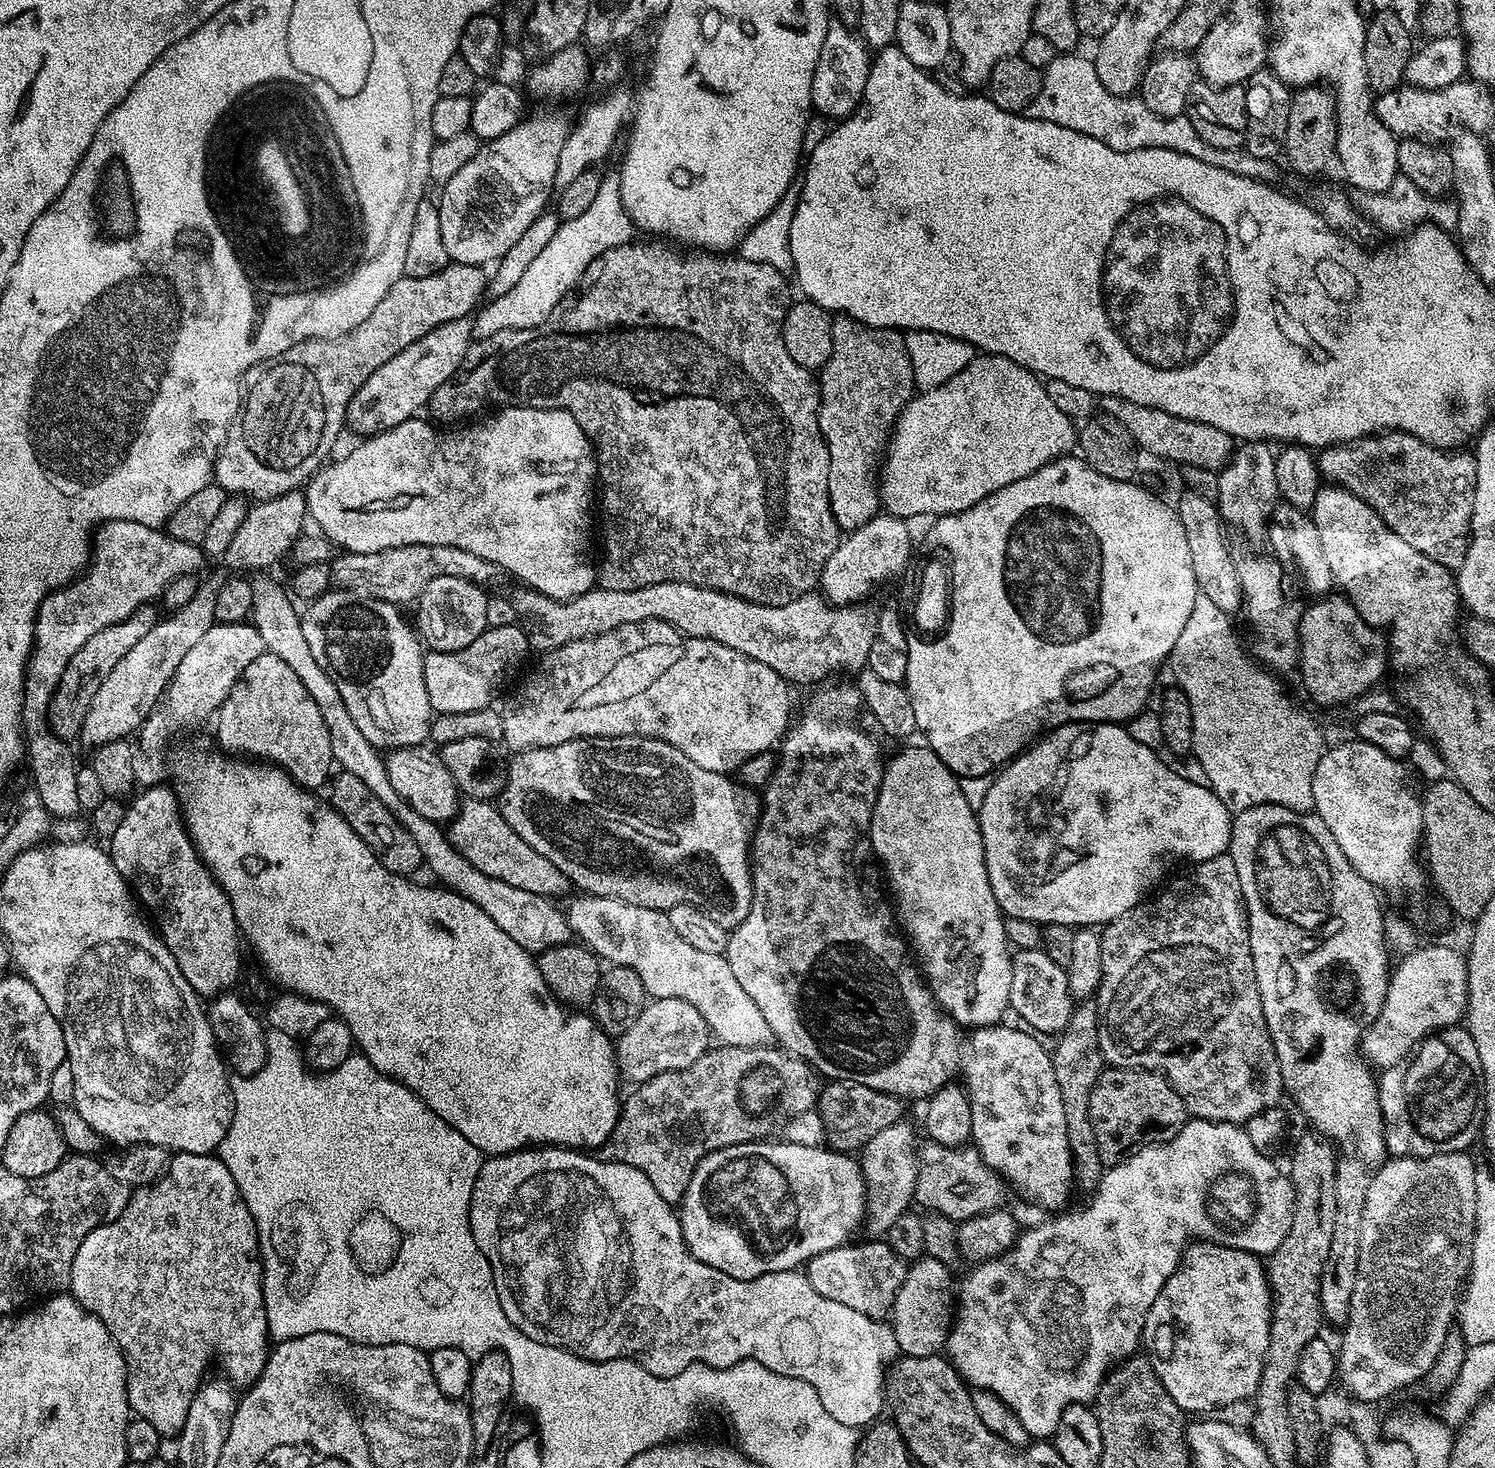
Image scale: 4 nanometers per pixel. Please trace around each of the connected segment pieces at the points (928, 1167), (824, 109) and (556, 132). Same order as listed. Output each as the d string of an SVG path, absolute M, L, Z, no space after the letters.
M925 1143L925 1148L921 1147L918 1152L918 1163L916 1165L916 1195L915 1203L921 1204L924 1210L936 1213L940 1216L947 1216L955 1222L965 1220L970 1216L977 1216L983 1212L995 1212L1001 1207L1000 1199L1004 1196L1006 1184L1001 1177L997 1176L990 1166L981 1158L975 1147L948 1148L945 1145L935 1143Z
M829 23L822 50L819 51L818 63L814 68L814 78L811 79L813 109L834 118L833 120L847 119L865 99L871 67L870 52L863 39L842 23Z
M531 116L515 124L506 134L487 141L474 154L474 158L470 158L470 162L466 162L466 166L462 166L454 178L450 178L450 182L442 185L441 192L444 193L438 199L442 242L451 263L488 266L499 262L506 250L510 250L510 246L522 238L526 226L530 226L530 222L534 222L549 207L548 195L556 188L558 154L562 154L570 124L560 116Z

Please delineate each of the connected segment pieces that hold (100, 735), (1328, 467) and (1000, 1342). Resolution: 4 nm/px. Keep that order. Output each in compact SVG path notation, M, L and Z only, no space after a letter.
M201 583L194 598L186 606L171 613L169 620L161 619L121 660L114 670L98 686L98 694L94 694L94 702L86 710L86 722L82 722L82 730L78 737L78 744L88 750L95 750L106 743L123 740L139 733L145 720L153 712L168 688L168 684L175 676L182 658L201 639L206 630L210 630L217 623L214 614L217 585Z
M1391 430L1351 444L1319 449L1316 466L1329 485L1362 498L1398 538L1449 570L1459 570L1472 531L1476 458L1468 450L1431 448L1409 432Z
M999 1257L977 1263L961 1286L959 1283L957 1308L948 1333L946 1352L956 1371L966 1377L969 1385L993 1392L1021 1419L1022 1426L1032 1438L1048 1438L1056 1430L1066 1407L1091 1401L1099 1392L1100 1385L1111 1369L1108 1364L1108 1343L1112 1336L1094 1327L1094 1344L1088 1358L1090 1362L1074 1377L1049 1375L1034 1357L1018 1362L1018 1358L1011 1357L1012 1352L1006 1352L1006 1330L1002 1330L1002 1326L994 1326L998 1322L992 1322L998 1318L1004 1320L1004 1316L998 1316L1002 1312L996 1310L998 1300L994 1300L998 1298L996 1286L1002 1286L998 1284L998 1270L1004 1268L1003 1264Z

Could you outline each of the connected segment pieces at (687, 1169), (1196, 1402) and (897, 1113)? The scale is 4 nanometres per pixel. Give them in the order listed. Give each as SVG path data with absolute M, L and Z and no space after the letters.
M712 1046L689 1068L663 1072L635 1085L623 1101L610 1138L598 1150L599 1159L642 1170L665 1202L679 1205L698 1162L716 1148L755 1141L756 1119L779 1100L792 1096L793 1109L813 1107L813 1069L779 1047L768 1047Z
M1200 1242L1202 1244L1189 1243L1184 1250L1182 1263L1176 1273L1162 1286L1158 1298L1154 1298L1154 1306L1150 1306L1148 1317L1144 1323L1143 1347L1146 1355L1151 1360L1166 1394L1174 1398L1174 1402L1185 1414L1208 1414L1211 1408L1224 1408L1227 1404L1236 1404L1239 1400L1255 1397L1256 1388L1260 1385L1262 1370L1264 1369L1264 1355L1268 1349L1268 1335L1270 1334L1270 1322L1272 1321L1272 1293L1268 1287L1268 1273L1261 1257L1247 1252L1241 1248L1229 1248L1227 1244L1215 1242Z
M832 1080L825 1084L828 1085L821 1092L819 1089L814 1108L822 1118L827 1143L833 1149L845 1154L859 1150L864 1147L867 1140L882 1134L886 1126L894 1126L905 1119L905 1101L899 1096L846 1080Z

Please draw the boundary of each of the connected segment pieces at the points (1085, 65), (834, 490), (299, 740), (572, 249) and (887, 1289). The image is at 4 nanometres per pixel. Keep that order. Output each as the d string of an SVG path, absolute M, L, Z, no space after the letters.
M1057 54L1050 66L1043 69L1041 89L1026 109L1029 120L1043 120L1045 124L1057 124L1078 134L1086 134L1110 150L1122 153L1143 148L1165 148L1174 150L1180 156L1193 156L1198 158L1198 162L1218 166L1221 172L1233 172L1246 180L1272 182L1275 178L1275 159L1255 156L1243 147L1215 148L1202 138L1202 134L1198 134L1198 130L1194 130L1187 116L1162 118L1139 98L1110 94L1110 90L1106 90L1098 78L1095 63L1089 57L1087 60L1084 56L1076 55Z
M837 315L832 320L832 353L824 367L819 369L820 386L820 429L828 447L828 497L836 525L845 533L870 522L878 515L882 505L877 485L868 477L871 456L885 451L892 426L897 416L904 411L905 404L914 395L916 379L910 366L908 351L904 349L905 333L894 328L872 328L850 316Z
M266 651L255 658L250 666L246 667L233 688L219 708L215 717L216 736L220 739L219 747L232 754L253 752L261 756L261 761L271 762L279 766L296 781L309 790L320 790L320 787L329 779L328 767L333 767L332 747L330 746L330 730L322 718L322 710L318 710L318 702L310 696L310 690L298 678L298 674L290 668L290 662L278 658L278 654Z
M601 179L593 204L578 218L561 223L558 234L554 234L542 254L534 258L514 290L510 290L510 294L495 297L489 308L479 309L480 317L474 320L475 331L481 337L498 336L517 328L536 330L547 325L550 313L581 283L584 271L606 250L629 243L633 239L632 232L634 225L620 197L619 179Z
M872 1238L869 1241L869 1244L849 1242L813 1256L807 1261L806 1275L818 1294L834 1298L834 1302L842 1302L842 1306L850 1306L850 1310L887 1313L895 1301L896 1291L903 1284L906 1264L883 1239Z

